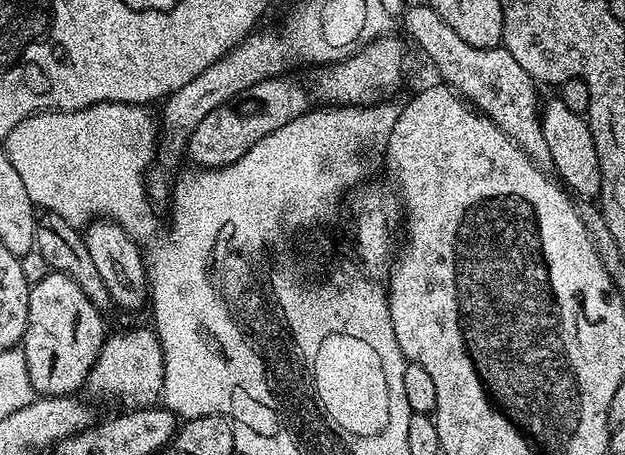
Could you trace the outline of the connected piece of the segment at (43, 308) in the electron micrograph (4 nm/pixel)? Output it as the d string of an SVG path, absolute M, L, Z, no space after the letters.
M50 271L30 287L23 351L27 374L38 397L71 396L86 387L99 350L107 339L101 316L83 290L63 273Z

